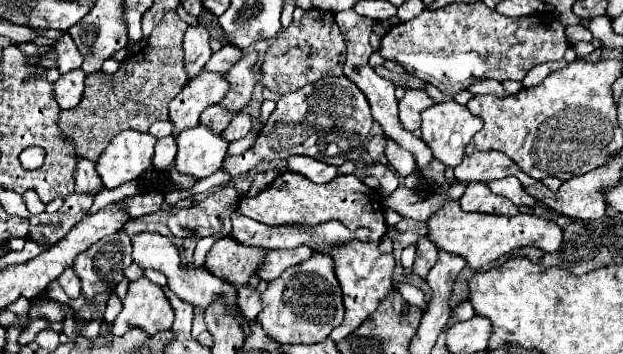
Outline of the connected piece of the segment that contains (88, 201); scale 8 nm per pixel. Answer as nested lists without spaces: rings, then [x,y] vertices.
[[[72,192],[58,212],[52,212],[52,214],[42,212],[42,214],[30,216],[28,238],[40,244],[54,246],[58,240],[62,240],[70,232],[72,226],[76,226],[82,220],[82,216],[94,204],[94,198],[96,194],[92,192],[82,192],[82,194]]]

